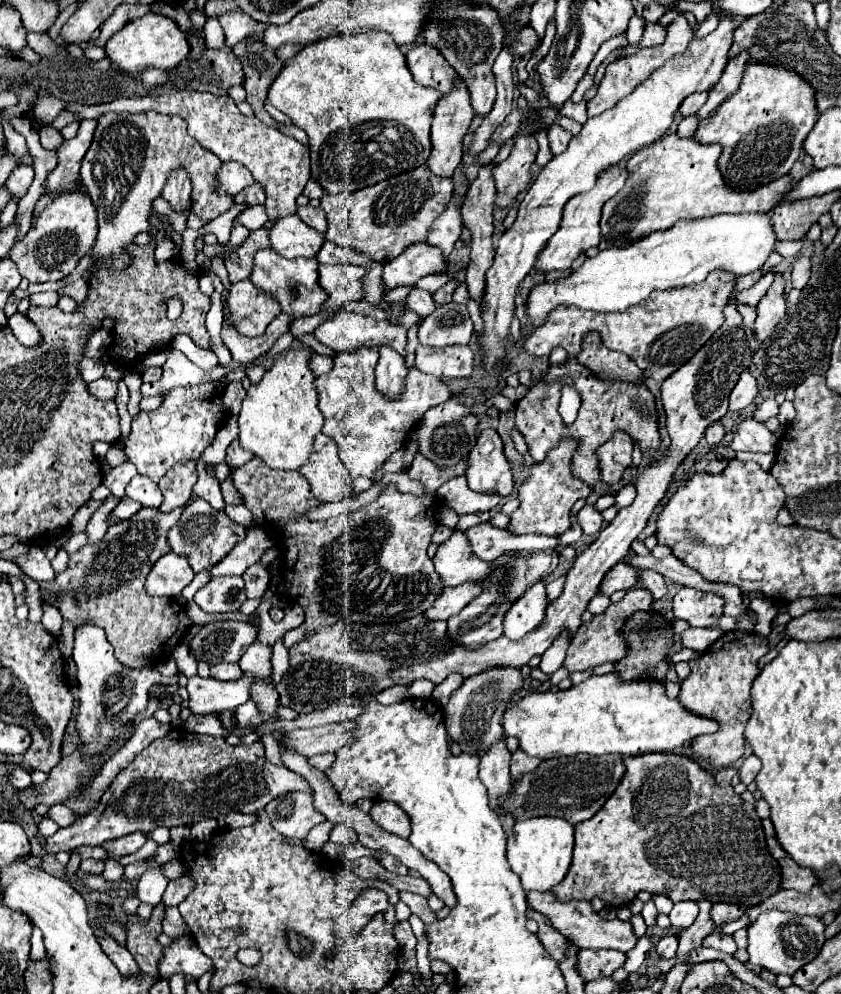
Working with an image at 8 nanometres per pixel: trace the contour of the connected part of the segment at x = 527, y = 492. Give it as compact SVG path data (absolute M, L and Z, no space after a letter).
M563 440L557 448L553 448L549 452L549 456L531 466L531 474L529 478L519 486L519 508L511 514L511 522L509 528L515 536L521 534L545 534L545 536L561 536L569 526L569 510L573 508L573 504L577 500L585 500L591 492L591 486L587 486L585 482L577 480L571 470L571 454L573 454L573 440Z

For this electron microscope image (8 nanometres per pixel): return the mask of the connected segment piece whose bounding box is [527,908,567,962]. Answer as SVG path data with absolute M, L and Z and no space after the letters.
M527 908L527 918L535 920L539 924L537 936L541 940L541 944L553 956L553 960L561 962L563 960L563 954L565 954L565 948L567 948L565 936L561 936L561 932L557 932L553 928L553 924L549 924L549 918L547 916L541 916L541 912L535 912L533 908Z

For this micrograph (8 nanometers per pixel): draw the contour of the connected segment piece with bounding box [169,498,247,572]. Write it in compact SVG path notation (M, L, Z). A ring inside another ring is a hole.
M197 498L189 508L183 510L179 522L169 530L169 546L175 554L185 556L193 568L193 572L209 570L213 564L217 564L223 556L231 552L231 548L245 538L245 526L233 522L225 512L215 510L205 500Z

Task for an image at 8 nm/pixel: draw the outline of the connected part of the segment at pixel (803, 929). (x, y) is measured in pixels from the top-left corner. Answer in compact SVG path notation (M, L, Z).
M769 910L763 912L749 928L749 962L755 966L761 966L773 974L787 974L793 976L797 970L801 970L805 964L809 964L821 950L825 936L823 936L825 924L821 918L815 916L797 916L791 912L779 912Z

